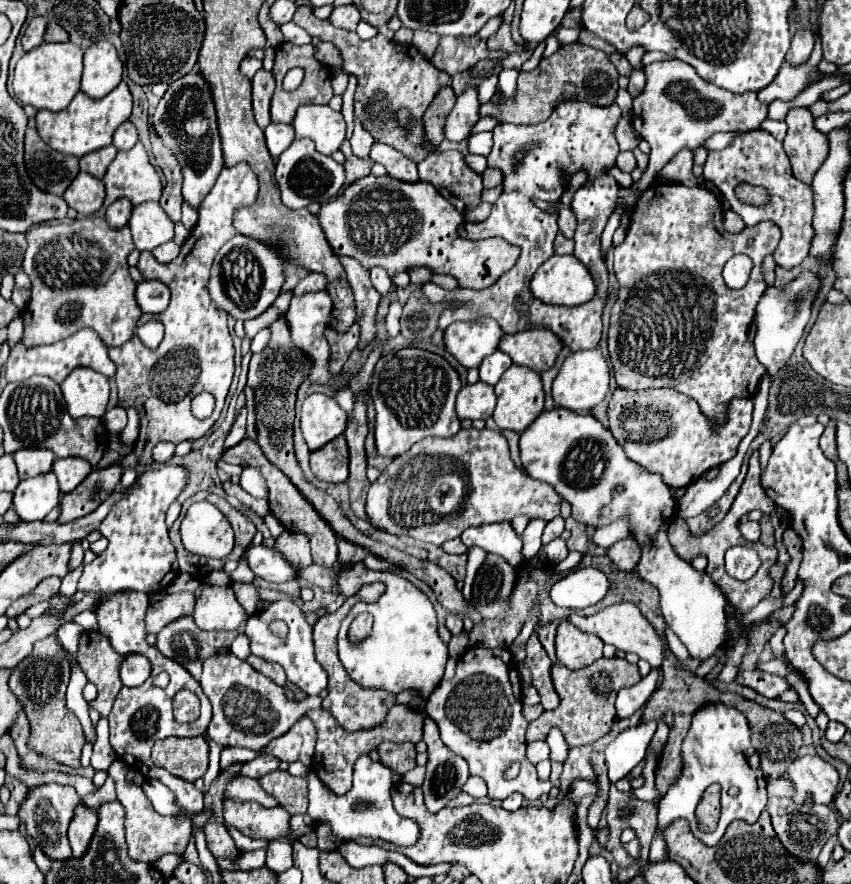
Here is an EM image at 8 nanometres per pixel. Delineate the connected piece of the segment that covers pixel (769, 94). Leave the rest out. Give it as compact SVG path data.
M812 6L811 13L811 28L815 36L815 45L813 52L810 56L810 60L806 60L804 64L790 64L788 60L784 60L780 72L776 74L776 78L758 92L758 100L770 104L772 100L784 100L784 102L790 102L794 100L800 92L804 92L808 86L814 84L814 80L818 76L824 76L820 70L818 70L818 64L823 58L823 50L821 46L821 40L818 35L818 24L816 22L816 9Z

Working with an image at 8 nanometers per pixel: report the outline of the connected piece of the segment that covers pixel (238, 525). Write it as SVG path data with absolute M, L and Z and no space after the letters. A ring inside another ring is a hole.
M206 492L206 496L212 496L212 504L218 506L222 512L226 512L226 518L232 524L234 536L236 536L236 544L234 544L234 550L232 550L232 560L240 560L242 550L246 550L250 546L250 542L256 534L256 526L240 510L230 506L224 498L220 498L216 494L210 494L210 492Z

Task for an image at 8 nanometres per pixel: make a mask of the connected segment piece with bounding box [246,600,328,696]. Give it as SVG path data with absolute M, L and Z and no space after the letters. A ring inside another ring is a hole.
M290 600L274 602L268 610L262 610L262 612L256 612L254 616L250 616L250 620L246 622L246 636L250 640L250 650L254 656L260 656L260 658L270 660L270 662L278 662L284 668L286 678L290 682L294 682L298 688L302 688L308 696L318 696L326 688L328 674L314 658L312 626L306 624L300 608L296 604L292 604ZM272 620L284 620L288 624L288 636L286 638L278 638L268 630L268 624Z

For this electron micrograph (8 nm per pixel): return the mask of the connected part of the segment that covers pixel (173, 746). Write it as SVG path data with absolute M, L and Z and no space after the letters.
M204 736L164 738L155 742L152 760L182 780L198 780L208 769L209 746Z

